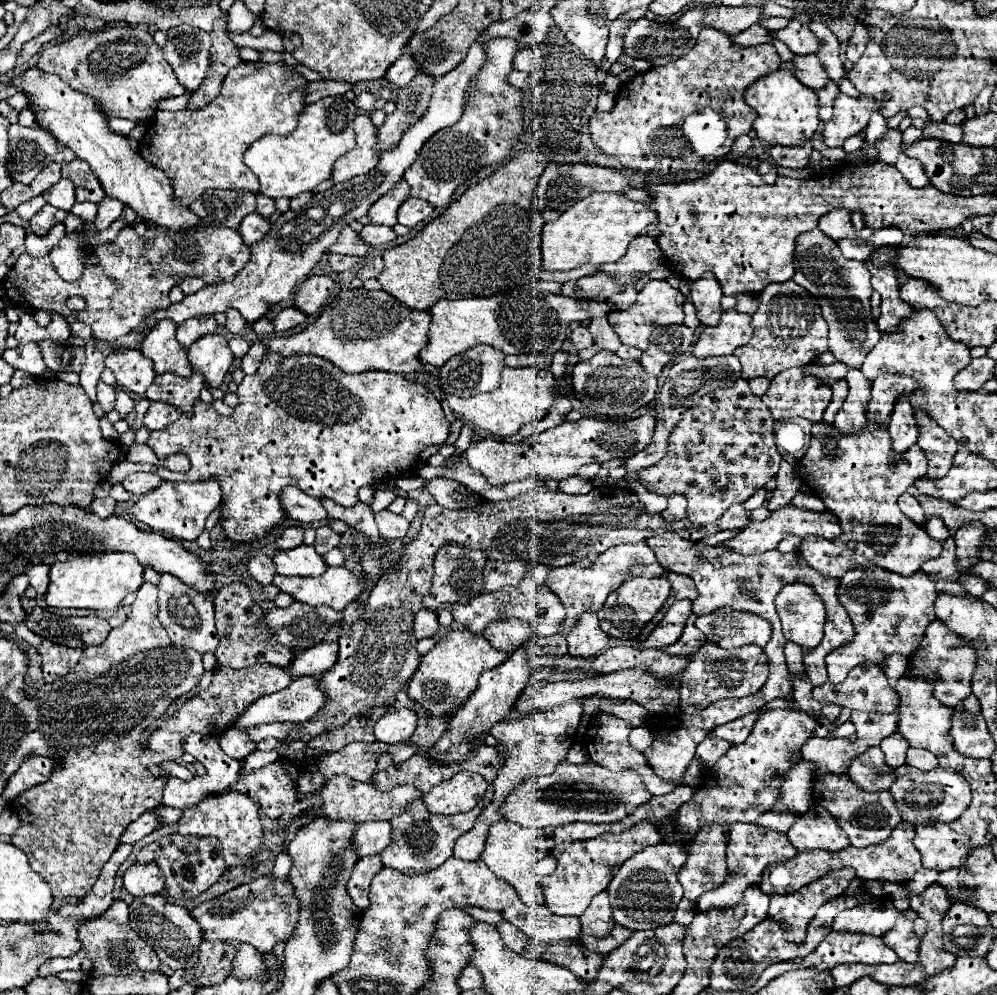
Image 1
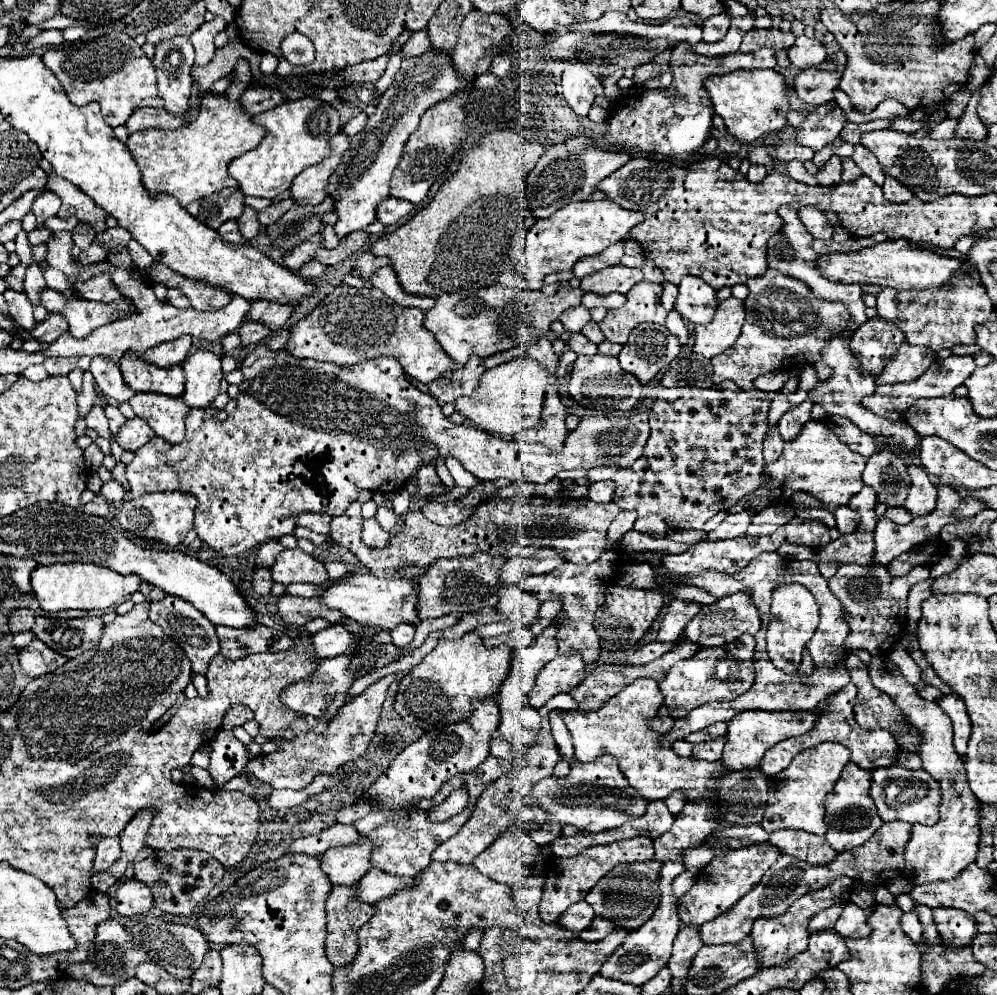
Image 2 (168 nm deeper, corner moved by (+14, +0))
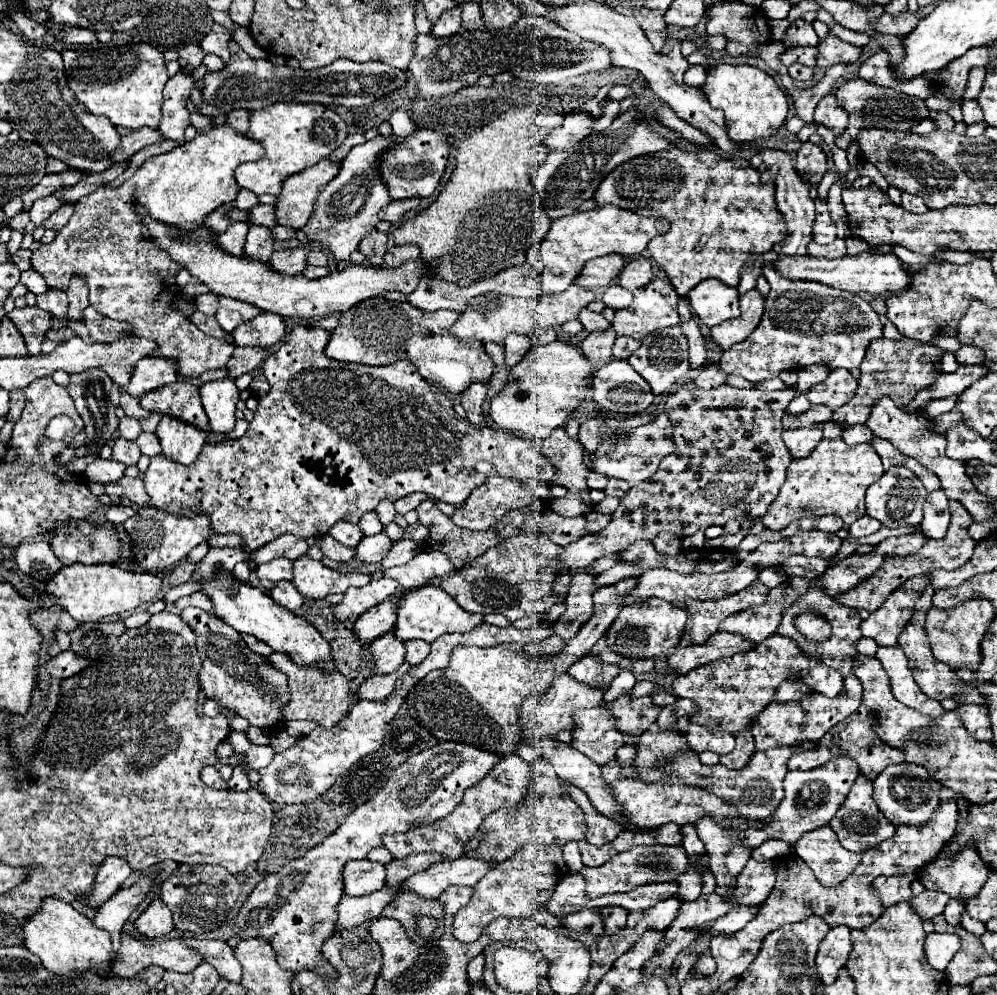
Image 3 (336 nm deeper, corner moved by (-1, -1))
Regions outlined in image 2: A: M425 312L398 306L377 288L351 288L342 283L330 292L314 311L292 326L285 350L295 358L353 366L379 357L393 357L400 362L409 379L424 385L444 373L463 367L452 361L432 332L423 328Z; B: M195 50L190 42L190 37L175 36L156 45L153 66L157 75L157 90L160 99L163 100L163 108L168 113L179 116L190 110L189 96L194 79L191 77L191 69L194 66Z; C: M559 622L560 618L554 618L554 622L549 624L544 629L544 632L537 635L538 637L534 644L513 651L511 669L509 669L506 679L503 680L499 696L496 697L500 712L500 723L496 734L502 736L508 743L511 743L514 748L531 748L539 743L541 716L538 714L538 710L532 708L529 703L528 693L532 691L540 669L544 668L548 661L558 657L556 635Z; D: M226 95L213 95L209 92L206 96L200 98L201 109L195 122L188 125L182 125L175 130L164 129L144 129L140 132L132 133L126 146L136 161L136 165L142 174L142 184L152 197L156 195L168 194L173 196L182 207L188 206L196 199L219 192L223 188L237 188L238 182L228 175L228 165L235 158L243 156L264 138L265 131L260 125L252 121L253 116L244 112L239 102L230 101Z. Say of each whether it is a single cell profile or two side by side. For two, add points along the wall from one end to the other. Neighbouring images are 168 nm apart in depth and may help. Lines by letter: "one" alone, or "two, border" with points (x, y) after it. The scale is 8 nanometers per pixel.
A: one
B: one
C: one
D: one

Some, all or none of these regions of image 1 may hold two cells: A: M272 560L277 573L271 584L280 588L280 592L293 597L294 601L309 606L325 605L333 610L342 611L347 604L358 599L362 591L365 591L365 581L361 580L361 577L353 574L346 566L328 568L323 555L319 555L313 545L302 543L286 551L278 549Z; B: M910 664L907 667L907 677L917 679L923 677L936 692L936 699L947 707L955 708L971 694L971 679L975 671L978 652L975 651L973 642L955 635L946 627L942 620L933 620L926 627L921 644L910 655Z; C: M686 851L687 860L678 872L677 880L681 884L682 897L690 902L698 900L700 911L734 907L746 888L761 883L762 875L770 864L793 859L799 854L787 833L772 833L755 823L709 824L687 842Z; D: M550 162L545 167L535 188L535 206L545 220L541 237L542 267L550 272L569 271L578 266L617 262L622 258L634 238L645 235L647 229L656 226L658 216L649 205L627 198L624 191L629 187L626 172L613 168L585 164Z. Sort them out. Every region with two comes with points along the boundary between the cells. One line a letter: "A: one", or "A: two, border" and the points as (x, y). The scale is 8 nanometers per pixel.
A: two, border (327, 568), (319, 575), (314, 576), (289, 576), (276, 573)
B: one
C: two, border (731, 825), (725, 848), (728, 874), (721, 884), (716, 888), (705, 891), (698, 899)
D: two, border (623, 192), (590, 193), (573, 203), (555, 219), (545, 222)

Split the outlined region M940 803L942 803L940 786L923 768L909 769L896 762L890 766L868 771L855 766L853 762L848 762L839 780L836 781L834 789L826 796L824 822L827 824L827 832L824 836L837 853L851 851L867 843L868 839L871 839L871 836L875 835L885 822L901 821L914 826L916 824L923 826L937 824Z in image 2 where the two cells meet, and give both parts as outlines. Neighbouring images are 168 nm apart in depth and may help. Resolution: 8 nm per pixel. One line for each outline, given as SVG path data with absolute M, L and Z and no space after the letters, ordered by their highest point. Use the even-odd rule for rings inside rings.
M848 762L839 780L836 781L834 789L827 794L824 818L827 832L824 833L824 836L837 853L851 851L853 848L862 846L882 827L883 821L878 816L876 806L871 798L871 785L871 771L857 767L853 762Z
M896 762L890 766L875 768L871 771L870 793L883 823L892 821L907 824L932 826L939 820L939 806L942 803L940 786L923 768L909 769Z

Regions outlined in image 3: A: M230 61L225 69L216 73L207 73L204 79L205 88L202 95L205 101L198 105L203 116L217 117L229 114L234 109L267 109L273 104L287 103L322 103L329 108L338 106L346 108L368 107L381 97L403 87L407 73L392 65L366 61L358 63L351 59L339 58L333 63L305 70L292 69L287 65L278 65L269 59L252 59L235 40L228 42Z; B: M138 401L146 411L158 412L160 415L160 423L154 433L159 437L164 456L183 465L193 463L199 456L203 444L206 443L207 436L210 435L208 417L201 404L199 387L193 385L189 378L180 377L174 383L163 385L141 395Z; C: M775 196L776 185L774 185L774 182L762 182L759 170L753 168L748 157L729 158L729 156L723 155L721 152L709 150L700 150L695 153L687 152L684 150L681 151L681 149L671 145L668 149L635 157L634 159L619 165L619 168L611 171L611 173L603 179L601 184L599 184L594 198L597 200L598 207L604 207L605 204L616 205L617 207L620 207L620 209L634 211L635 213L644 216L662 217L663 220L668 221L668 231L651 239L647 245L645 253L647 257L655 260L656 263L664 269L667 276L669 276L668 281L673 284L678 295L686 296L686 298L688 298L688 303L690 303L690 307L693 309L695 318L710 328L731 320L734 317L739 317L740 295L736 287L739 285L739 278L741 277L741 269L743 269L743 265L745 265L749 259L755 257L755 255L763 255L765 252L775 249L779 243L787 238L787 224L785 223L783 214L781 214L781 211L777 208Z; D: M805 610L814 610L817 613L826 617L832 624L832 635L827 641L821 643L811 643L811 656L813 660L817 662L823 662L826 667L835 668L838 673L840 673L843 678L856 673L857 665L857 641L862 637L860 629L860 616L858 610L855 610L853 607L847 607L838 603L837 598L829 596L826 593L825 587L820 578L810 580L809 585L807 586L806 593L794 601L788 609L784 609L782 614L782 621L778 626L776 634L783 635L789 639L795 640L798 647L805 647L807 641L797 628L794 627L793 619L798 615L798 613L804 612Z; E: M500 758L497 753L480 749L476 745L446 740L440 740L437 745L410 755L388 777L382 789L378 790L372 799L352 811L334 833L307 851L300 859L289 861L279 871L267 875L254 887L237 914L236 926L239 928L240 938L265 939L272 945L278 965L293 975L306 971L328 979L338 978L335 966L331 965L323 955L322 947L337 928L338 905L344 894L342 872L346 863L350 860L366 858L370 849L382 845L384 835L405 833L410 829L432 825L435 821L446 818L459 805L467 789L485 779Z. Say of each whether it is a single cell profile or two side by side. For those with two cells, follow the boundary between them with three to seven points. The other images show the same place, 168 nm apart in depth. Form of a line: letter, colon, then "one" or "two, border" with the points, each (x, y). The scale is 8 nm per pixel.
A: one
B: two, border (160, 415), (176, 416), (209, 432)
C: two, border (735, 287), (717, 278), (710, 277), (701, 280), (685, 295)
D: one
E: one

